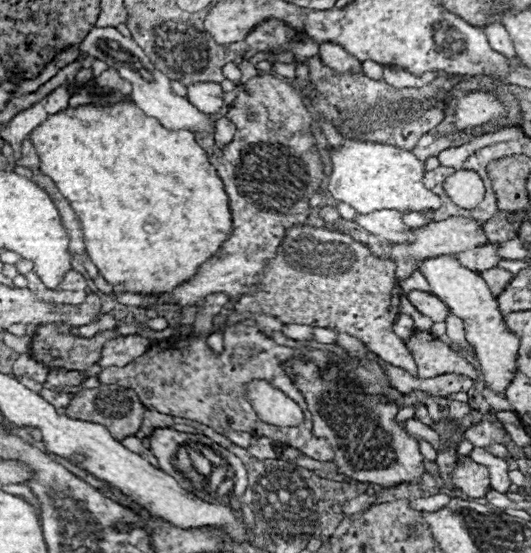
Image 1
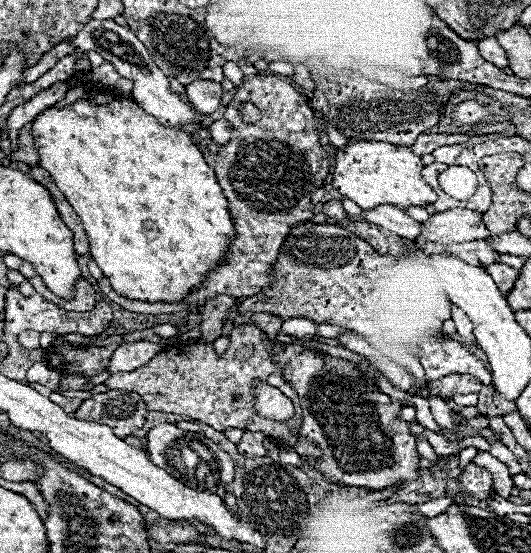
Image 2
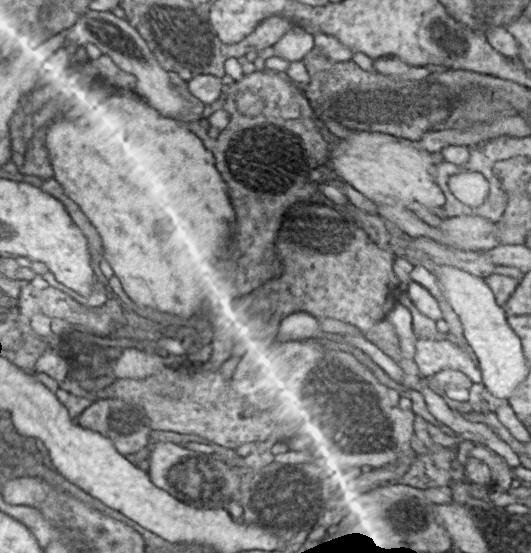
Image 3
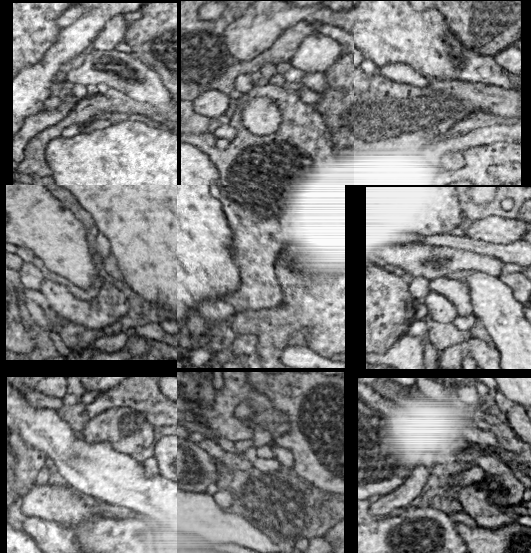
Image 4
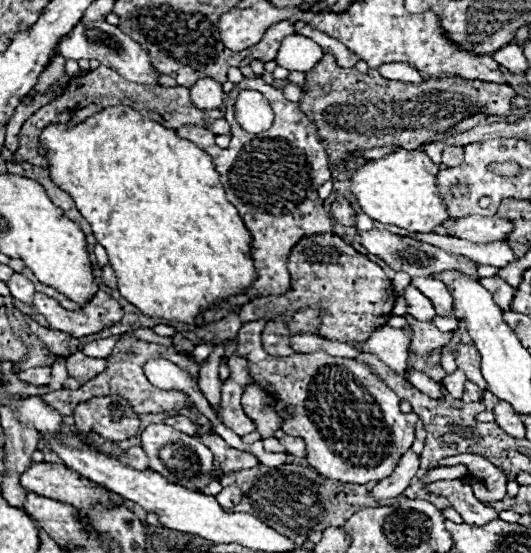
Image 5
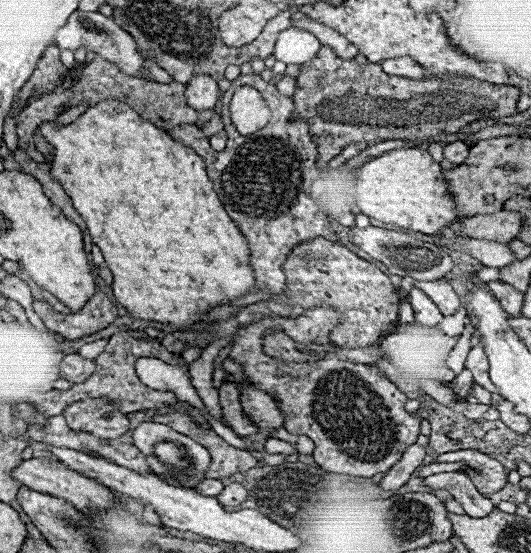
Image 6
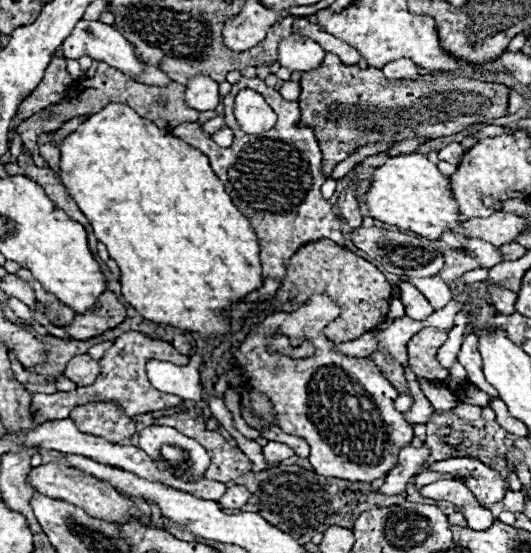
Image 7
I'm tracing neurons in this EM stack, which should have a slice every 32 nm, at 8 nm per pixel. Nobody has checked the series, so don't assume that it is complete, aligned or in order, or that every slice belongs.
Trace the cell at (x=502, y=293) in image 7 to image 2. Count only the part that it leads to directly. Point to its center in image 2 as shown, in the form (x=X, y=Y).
(x=504, y=276)

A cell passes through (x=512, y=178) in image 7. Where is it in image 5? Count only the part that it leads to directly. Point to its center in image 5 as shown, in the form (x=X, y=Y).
(x=478, y=157)

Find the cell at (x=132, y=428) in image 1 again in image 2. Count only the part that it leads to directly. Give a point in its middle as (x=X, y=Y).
(x=124, y=412)

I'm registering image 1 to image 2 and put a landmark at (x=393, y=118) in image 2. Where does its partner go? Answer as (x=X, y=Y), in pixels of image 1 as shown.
(x=397, y=119)

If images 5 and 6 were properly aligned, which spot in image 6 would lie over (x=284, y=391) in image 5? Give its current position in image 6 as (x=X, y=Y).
(x=288, y=393)

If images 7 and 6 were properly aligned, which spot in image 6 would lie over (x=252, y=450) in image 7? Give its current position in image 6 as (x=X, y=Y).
(x=253, y=449)

